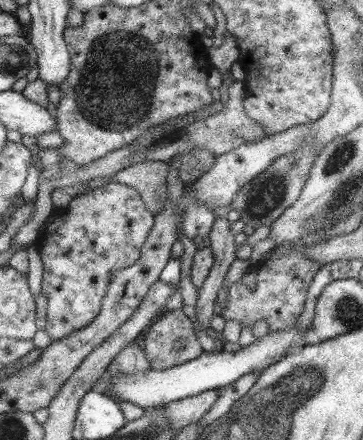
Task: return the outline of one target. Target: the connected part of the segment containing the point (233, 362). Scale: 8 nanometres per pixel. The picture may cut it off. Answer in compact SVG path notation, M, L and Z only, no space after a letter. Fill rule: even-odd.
M292 325L285 331L269 332L261 340L255 339L253 344L245 348L242 347L238 352L225 352L224 350L213 353L203 352L192 361L171 368L151 369L147 372L137 372L131 375L109 373L107 371L103 374L103 378L99 380L97 388L107 390L109 391L108 394L113 395L113 397L117 395L123 401L130 401L144 410L155 408L156 405L157 407L164 407L168 403L190 398L205 391L225 389L255 369L265 369L265 367L273 365L283 355L286 355L284 351L290 353L301 346L307 345L306 335L309 330L310 328L303 333L301 328Z

